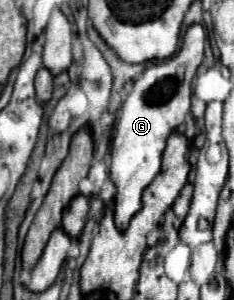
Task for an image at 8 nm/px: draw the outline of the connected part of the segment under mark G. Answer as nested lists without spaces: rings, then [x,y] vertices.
[[[191,25],[183,37],[181,49],[165,61],[151,63],[133,83],[131,93],[121,105],[119,121],[111,143],[111,181],[117,187],[113,215],[119,231],[125,231],[131,217],[141,209],[141,195],[161,171],[161,155],[167,137],[177,131],[191,109],[191,81],[203,61],[205,31]]]

